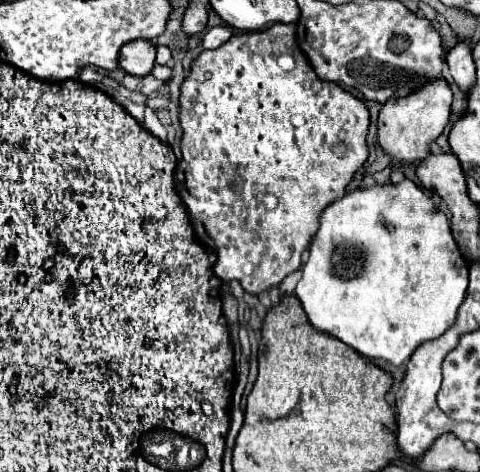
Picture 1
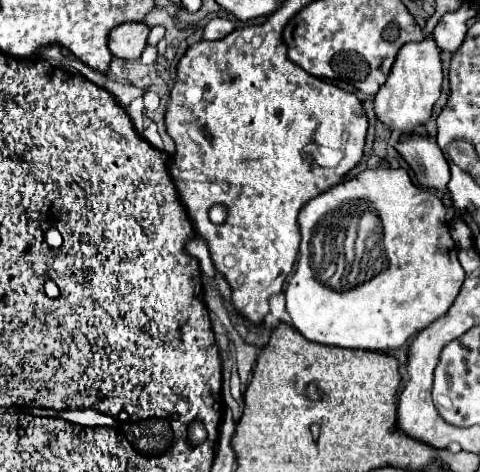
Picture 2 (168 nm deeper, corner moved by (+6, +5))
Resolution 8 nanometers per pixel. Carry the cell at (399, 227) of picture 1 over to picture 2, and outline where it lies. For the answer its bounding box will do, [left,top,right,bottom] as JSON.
[284,167,464,349]

